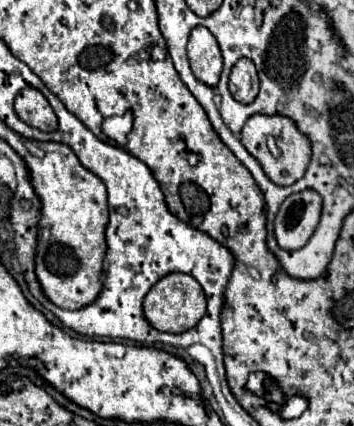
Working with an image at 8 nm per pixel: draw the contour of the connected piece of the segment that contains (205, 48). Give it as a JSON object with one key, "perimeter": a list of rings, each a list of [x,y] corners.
{"perimeter":[[[196,26],[188,40],[190,68],[198,80],[208,86],[216,86],[222,70],[222,54],[216,38],[204,26]]]}

